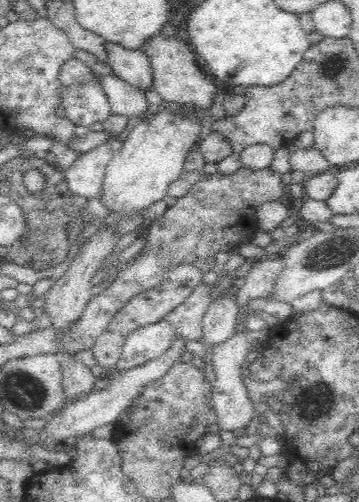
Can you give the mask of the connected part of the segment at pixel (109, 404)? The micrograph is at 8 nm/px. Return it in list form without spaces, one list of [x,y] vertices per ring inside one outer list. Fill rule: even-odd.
[[[177,336],[170,350],[163,357],[122,373],[114,372],[110,376],[110,385],[107,389],[90,391],[85,398],[66,403],[58,412],[55,412],[50,421],[47,420],[44,429],[40,430],[41,444],[62,442],[69,437],[90,434],[94,429],[106,423],[116,424],[117,418],[124,413],[125,409],[128,409],[132,399],[138,397],[150,383],[160,381],[174,365],[178,365],[182,354],[186,351],[184,338]]]

